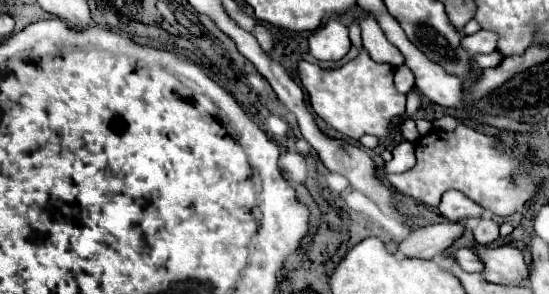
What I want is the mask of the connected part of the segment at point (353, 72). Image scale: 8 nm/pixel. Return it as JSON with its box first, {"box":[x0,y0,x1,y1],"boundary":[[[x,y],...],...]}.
{"box":[298,20,406,140],"boundary":[[[354,20],[350,24],[350,38],[354,38],[354,46],[358,48],[358,56],[348,60],[340,68],[322,68],[320,64],[312,64],[300,60],[298,76],[310,96],[312,110],[324,118],[336,132],[346,138],[358,140],[364,134],[374,134],[384,138],[392,132],[394,122],[404,116],[406,112],[406,94],[400,94],[394,86],[394,72],[396,66],[392,64],[378,64],[370,58],[370,54],[362,46],[360,38],[360,24]]]}

